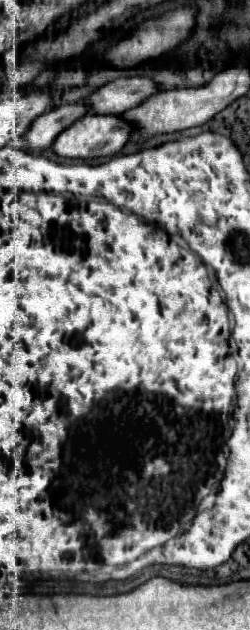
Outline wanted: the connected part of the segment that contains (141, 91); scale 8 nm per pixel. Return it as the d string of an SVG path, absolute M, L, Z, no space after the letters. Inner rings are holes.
M146 76L116 78L92 92L86 100L94 104L96 114L122 114L140 106L156 92L160 92L160 88Z

